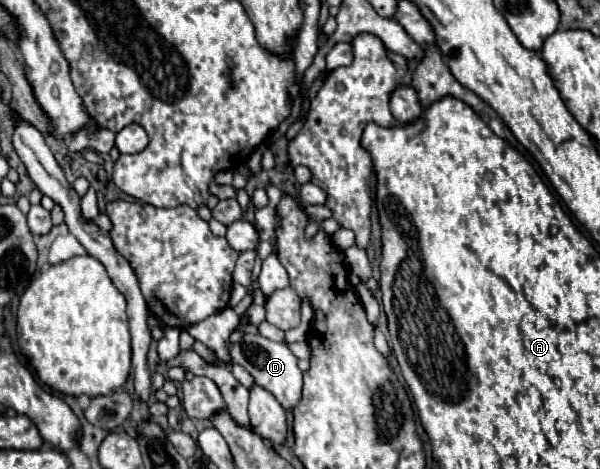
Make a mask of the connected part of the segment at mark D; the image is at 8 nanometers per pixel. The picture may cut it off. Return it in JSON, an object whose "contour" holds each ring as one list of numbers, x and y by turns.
{"contour":[[259,333,243,335,243,339,231,347,229,357,231,357,231,365,245,367,253,375,255,383,271,391,285,409,293,409,293,405,297,405,297,401,301,399,301,387,303,387,301,371,297,367,297,357,287,349,287,345,275,343]]}

